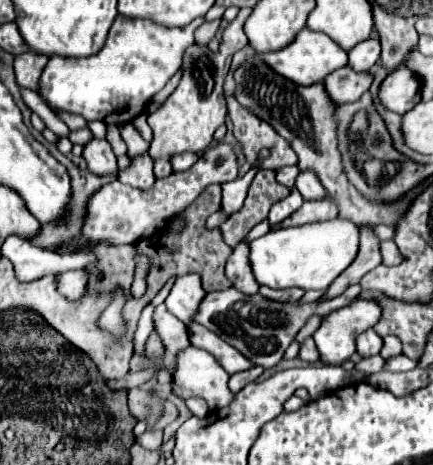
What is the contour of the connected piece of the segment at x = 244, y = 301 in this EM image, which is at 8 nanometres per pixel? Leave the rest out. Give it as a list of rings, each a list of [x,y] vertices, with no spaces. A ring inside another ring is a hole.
[[[352,285],[334,299],[298,305],[298,303],[274,303],[270,299],[264,299],[260,293],[242,295],[238,289],[232,287],[226,291],[208,293],[206,299],[202,299],[202,303],[200,303],[196,321],[200,325],[208,327],[210,331],[214,331],[216,335],[220,335],[232,347],[238,347],[238,351],[242,351],[242,355],[246,355],[254,365],[262,365],[268,369],[268,367],[278,365],[284,351],[290,347],[290,343],[294,341],[298,331],[304,327],[304,323],[312,315],[324,317],[340,307],[346,307],[360,295],[360,291],[362,291],[360,285]]]

